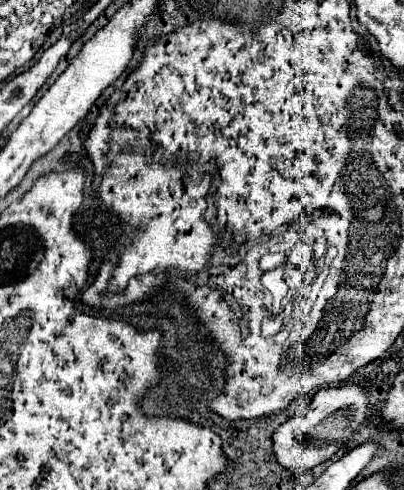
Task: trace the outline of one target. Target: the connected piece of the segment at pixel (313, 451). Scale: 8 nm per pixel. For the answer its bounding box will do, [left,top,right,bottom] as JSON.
[273,386,367,474]

